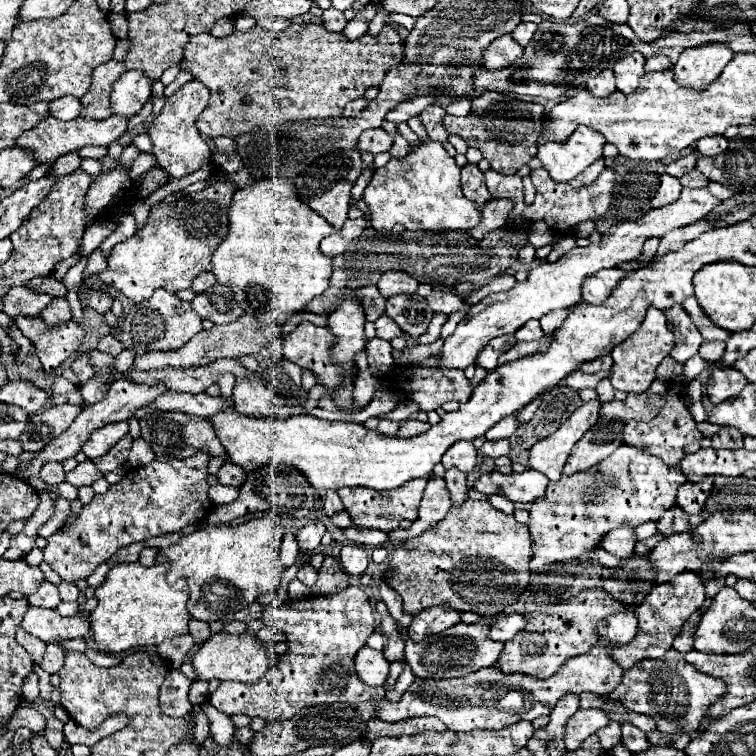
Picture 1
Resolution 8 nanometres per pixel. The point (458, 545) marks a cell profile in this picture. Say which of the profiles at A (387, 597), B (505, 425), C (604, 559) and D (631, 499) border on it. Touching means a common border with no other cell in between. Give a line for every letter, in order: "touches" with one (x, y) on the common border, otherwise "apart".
A: touches (396, 594)
B: apart
C: apart
D: touches (530, 547)

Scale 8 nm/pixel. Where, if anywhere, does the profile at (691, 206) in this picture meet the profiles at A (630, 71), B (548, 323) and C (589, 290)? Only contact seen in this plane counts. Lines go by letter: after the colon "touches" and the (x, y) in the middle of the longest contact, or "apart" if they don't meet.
A: apart
B: touches (553, 310)
C: touches (591, 275)

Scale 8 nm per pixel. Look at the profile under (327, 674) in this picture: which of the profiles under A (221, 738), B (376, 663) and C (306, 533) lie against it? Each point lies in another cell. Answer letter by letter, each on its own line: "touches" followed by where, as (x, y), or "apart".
A: touches (218, 709)
B: touches (358, 675)
C: apart

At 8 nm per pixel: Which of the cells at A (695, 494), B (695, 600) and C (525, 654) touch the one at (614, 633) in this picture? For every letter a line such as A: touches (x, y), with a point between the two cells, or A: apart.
A: apart
B: touches (635, 632)
C: touches (604, 619)

